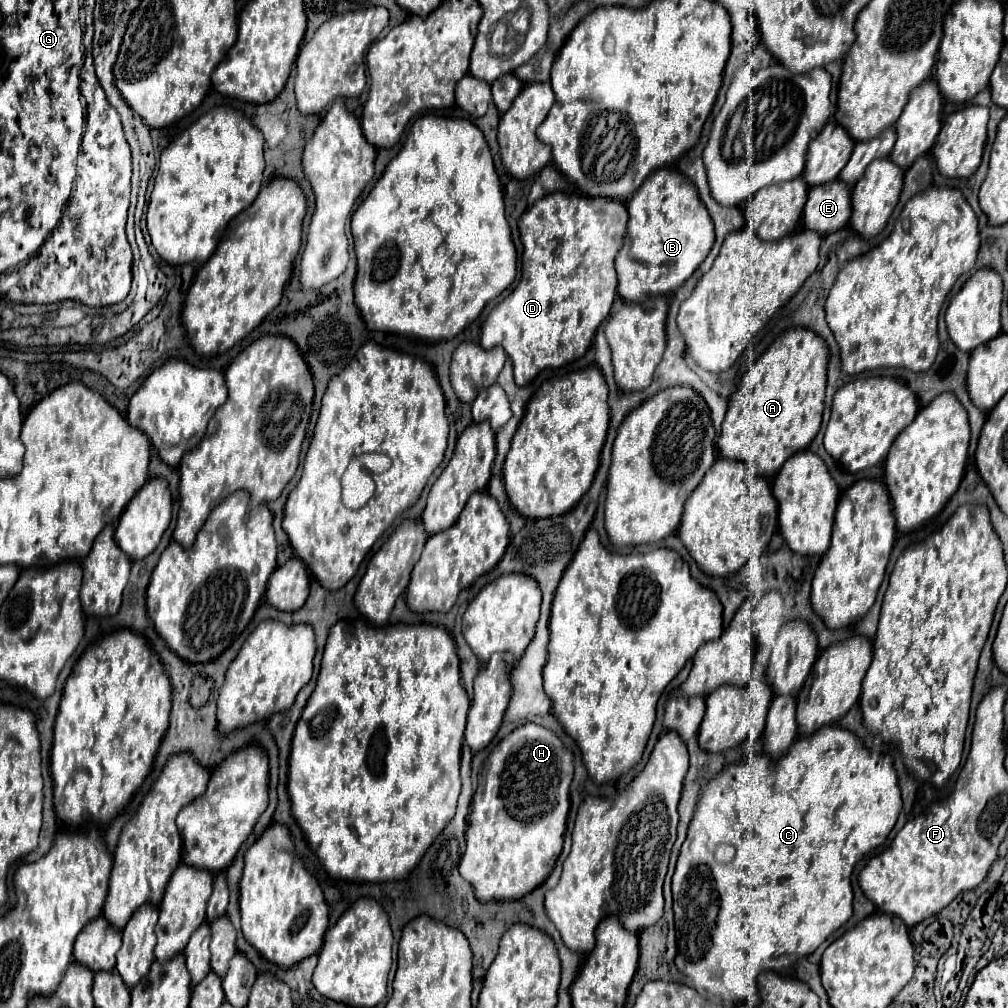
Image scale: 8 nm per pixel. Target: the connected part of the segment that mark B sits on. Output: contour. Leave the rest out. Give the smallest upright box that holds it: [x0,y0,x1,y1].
[615,168,715,302]

